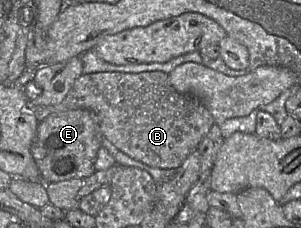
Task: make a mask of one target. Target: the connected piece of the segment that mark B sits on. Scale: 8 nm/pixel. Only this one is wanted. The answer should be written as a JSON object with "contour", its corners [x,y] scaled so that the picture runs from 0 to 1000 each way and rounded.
{"contour":[[[538,311],[269,325],[203,452],[176,465],[96,452],[96,482],[130,535],[169,500],[249,478],[306,487],[339,592],[389,654],[532,741],[591,741],[714,544],[678,452],[654,425],[581,395],[561,325]]]}

